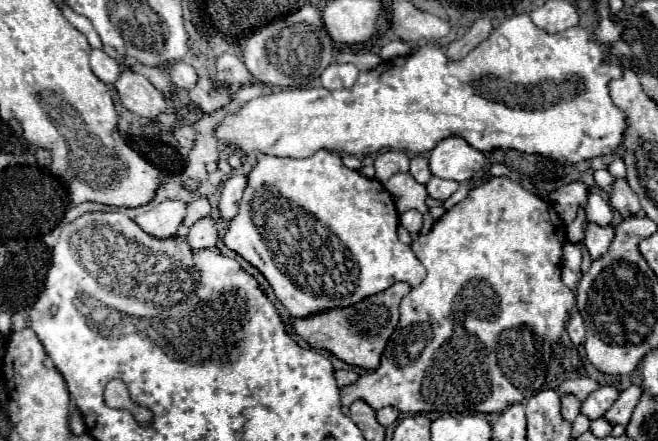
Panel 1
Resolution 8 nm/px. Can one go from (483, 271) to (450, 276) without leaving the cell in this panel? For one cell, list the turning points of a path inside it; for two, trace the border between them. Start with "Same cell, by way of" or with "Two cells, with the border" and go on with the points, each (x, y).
Same cell, by way of (466, 275)

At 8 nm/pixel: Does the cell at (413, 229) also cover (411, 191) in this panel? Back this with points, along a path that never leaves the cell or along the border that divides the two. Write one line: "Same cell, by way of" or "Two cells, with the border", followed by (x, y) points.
Two cells, with the border (399, 214), (404, 214), (410, 209), (420, 211), (423, 215), (421, 234)

